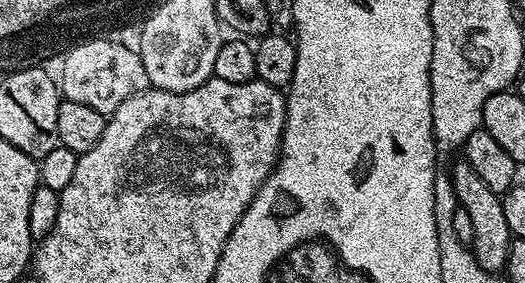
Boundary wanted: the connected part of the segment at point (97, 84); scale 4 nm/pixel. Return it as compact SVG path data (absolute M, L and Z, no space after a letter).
M88 41L85 45L74 45L62 61L60 93L72 103L84 103L107 115L114 113L124 99L151 88L148 71L140 59L137 48L121 45L118 41Z

